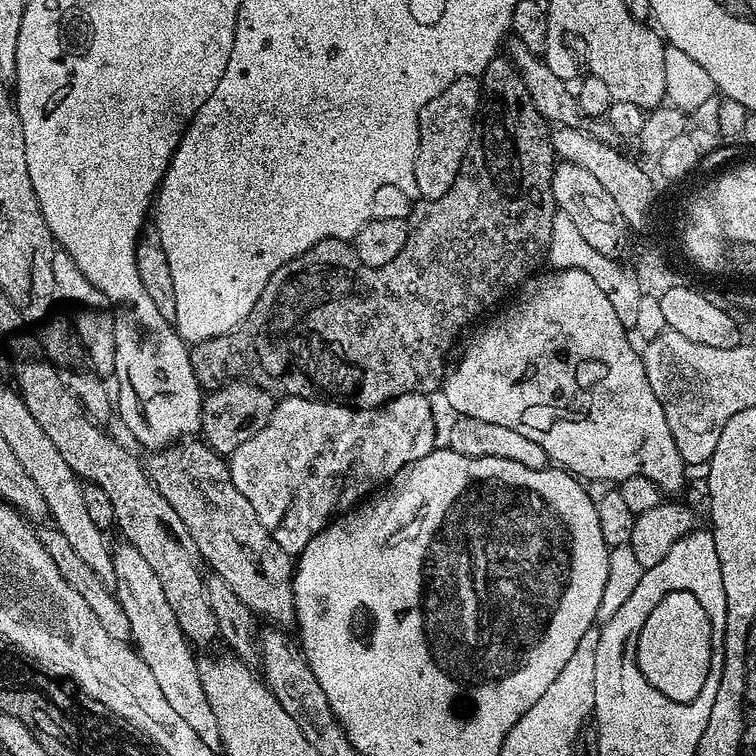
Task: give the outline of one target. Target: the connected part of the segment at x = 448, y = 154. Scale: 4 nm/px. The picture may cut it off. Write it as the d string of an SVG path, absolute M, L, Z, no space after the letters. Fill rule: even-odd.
M463 76L450 82L450 86L446 86L438 98L430 98L430 102L422 106L418 118L418 154L414 158L414 182L418 182L418 193L423 199L442 198L442 194L454 186L454 178L458 178L462 158L466 158L466 150L470 146L479 114L480 82L475 76Z

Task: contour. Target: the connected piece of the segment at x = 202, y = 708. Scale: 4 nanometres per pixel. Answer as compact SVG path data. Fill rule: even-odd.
M120 542L120 545L112 548L112 561L116 575L114 591L120 605L126 610L126 616L130 618L130 638L136 650L146 666L150 666L166 702L170 702L170 706L190 725L194 734L198 734L198 738L210 746L210 750L219 753L218 718L214 718L214 710L210 710L210 702L206 699L206 690L202 690L200 666L197 657L192 657L193 645L178 626L178 618L174 618L174 610L170 610L170 602L166 602L166 594L154 570L150 570L146 558L138 554L136 547L127 542Z

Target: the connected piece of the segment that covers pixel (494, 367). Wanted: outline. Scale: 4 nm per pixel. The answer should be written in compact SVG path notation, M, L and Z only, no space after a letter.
M587 267L562 268L546 272L529 278L519 289L520 300L513 299L507 307L500 310L505 310L505 312L497 311L491 317L493 320L469 342L468 349L461 354L456 368L454 364L447 369L442 385L442 397L444 396L445 402L453 408L456 416L482 418L482 422L495 422L498 426L510 426L510 430L524 432L526 438L534 438L534 442L538 442L538 446L542 446L542 450L546 450L549 461L553 465L563 468L565 472L572 473L581 481L613 480L613 482L619 482L631 476L641 476L650 478L650 482L658 484L661 493L682 491L684 471L686 471L684 459L682 454L678 454L678 446L674 446L674 434L670 434L666 414L662 414L662 402L658 402L658 398L654 398L654 390L650 390L650 382L646 378L641 353L628 341L629 329L624 328L622 322L618 322L618 310L613 297L606 291L605 285Z

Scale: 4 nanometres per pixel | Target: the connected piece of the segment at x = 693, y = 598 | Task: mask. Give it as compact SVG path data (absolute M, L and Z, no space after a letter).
M692 588L683 590L670 590L654 610L646 618L646 626L638 634L638 646L632 652L634 662L636 662L636 672L640 672L640 680L652 688L652 692L657 692L668 700L668 704L680 704L680 708L689 708L691 704L696 704L704 692L704 688L710 681L708 676L712 672L712 640L717 636L714 630L714 621L710 618L708 608L700 601L700 596L692 592Z

